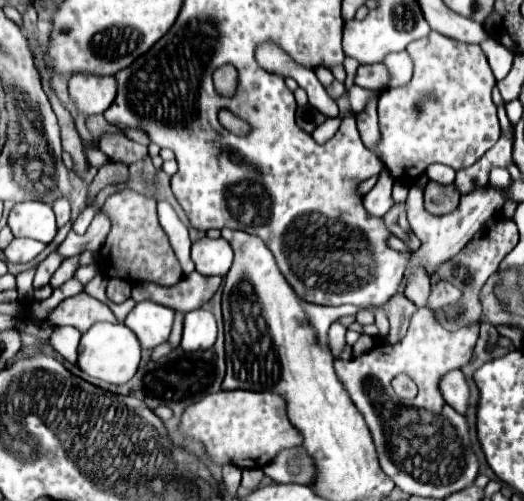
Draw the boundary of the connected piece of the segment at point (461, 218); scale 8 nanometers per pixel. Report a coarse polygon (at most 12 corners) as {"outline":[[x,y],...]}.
{"outline":[[409,187],[407,221],[421,239],[413,263],[429,275],[457,255],[505,203],[495,187],[461,197],[447,215]]}

